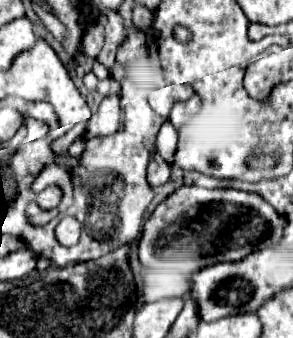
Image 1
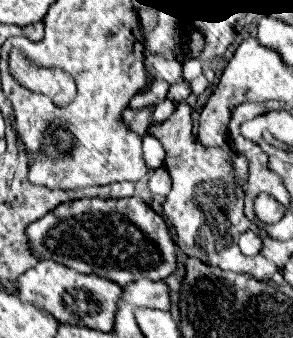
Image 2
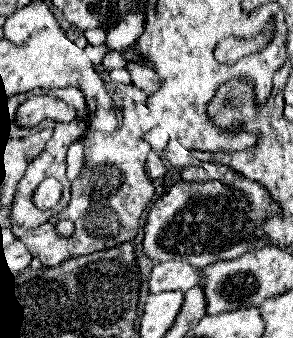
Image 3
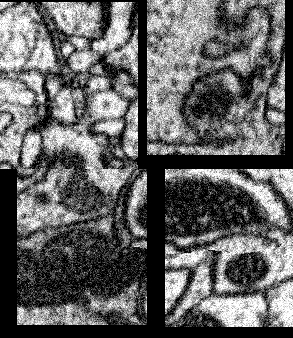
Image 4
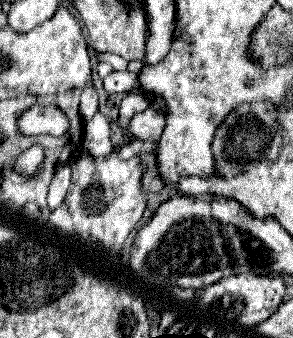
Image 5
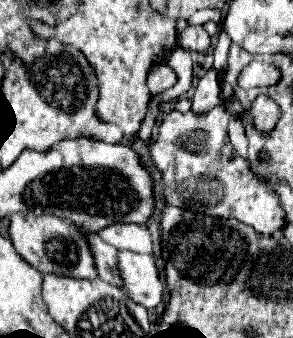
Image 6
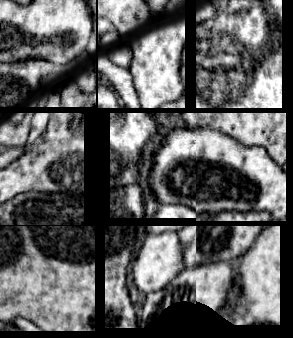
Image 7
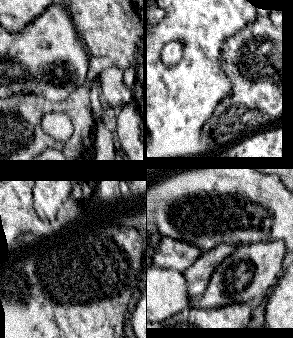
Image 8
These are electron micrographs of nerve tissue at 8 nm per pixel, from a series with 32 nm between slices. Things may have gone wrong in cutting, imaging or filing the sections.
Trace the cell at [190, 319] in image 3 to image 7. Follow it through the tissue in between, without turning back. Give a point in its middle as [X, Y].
[192, 238]

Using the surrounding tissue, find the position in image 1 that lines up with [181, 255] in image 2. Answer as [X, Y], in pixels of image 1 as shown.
[136, 244]

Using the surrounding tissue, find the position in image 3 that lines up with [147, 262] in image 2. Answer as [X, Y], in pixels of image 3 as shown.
[167, 246]

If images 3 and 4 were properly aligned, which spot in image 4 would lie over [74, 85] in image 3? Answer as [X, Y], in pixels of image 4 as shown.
[33, 70]

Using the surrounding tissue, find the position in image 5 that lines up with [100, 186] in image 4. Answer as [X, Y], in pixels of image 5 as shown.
[101, 239]

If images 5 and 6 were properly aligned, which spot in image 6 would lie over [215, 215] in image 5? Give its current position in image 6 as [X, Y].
[85, 159]

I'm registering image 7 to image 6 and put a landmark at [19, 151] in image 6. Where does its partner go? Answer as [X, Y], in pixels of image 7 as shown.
[267, 151]

